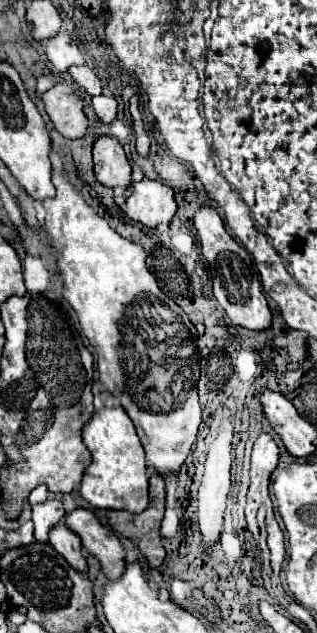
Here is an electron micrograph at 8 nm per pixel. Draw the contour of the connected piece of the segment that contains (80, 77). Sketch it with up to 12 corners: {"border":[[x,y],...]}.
{"border":[[71,66],[69,74],[91,96],[101,94],[101,80],[91,68]]}

